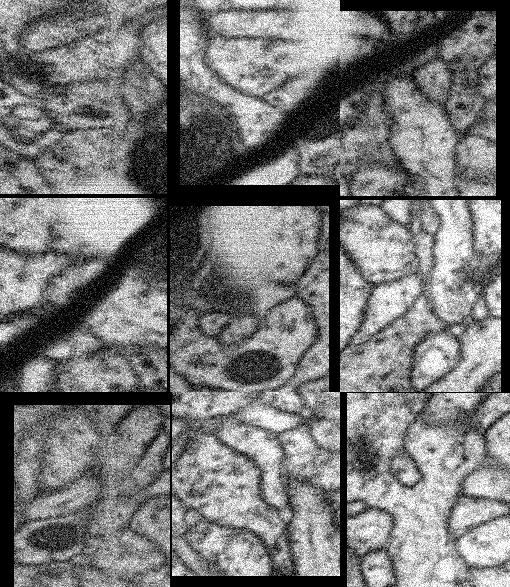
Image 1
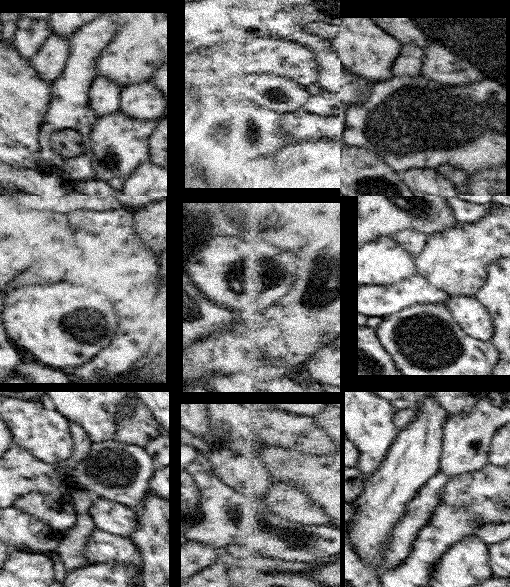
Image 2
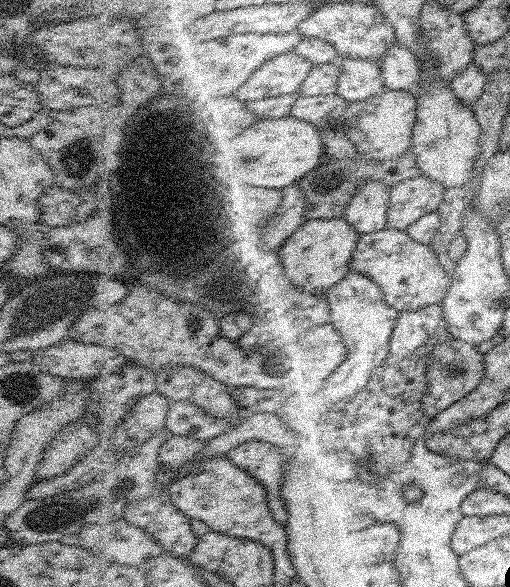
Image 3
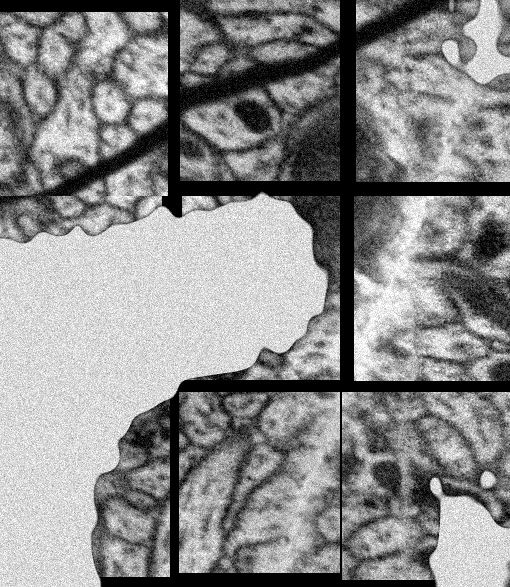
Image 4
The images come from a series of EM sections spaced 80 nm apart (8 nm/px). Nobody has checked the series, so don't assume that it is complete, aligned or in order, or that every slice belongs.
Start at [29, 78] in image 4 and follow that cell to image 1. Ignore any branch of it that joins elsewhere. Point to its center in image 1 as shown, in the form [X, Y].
[432, 81]

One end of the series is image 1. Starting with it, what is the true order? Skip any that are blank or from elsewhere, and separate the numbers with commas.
1, 3, 4, 2

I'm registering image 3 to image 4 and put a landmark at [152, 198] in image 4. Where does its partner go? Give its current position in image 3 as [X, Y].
[339, 219]

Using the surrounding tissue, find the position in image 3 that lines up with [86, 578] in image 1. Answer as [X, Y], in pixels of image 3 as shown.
[75, 561]

